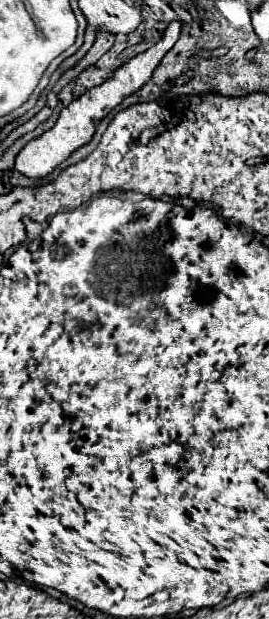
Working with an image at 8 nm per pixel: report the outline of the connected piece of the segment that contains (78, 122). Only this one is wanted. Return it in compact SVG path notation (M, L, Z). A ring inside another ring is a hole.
M174 21L170 23L164 33L162 33L162 39L152 45L148 51L140 53L136 59L128 61L128 65L122 65L120 69L116 69L114 77L110 77L110 81L104 81L102 85L98 87L92 87L88 93L80 95L72 105L64 107L60 111L60 117L56 121L56 125L52 129L48 129L44 135L40 135L38 139L32 139L16 157L16 171L20 171L22 175L26 177L32 177L32 179L44 179L46 175L50 175L62 161L66 161L76 149L80 149L82 145L90 143L94 131L96 131L96 123L100 123L124 97L136 93L142 85L146 85L150 79L152 79L152 73L154 69L160 65L162 57L172 49L172 45L178 41L178 35L180 35L180 21Z

